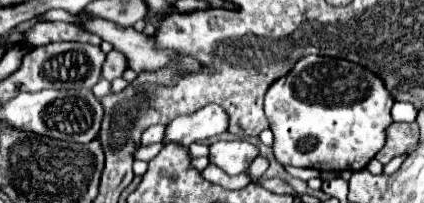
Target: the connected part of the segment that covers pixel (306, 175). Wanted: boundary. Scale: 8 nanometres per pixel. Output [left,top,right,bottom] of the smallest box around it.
[285,166,321,180]

